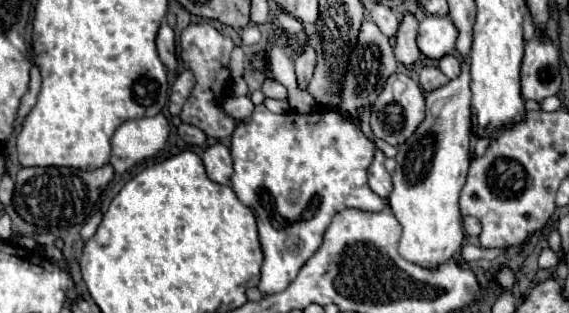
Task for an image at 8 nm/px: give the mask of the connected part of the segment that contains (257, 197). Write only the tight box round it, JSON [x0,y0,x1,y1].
[229,105,385,295]

